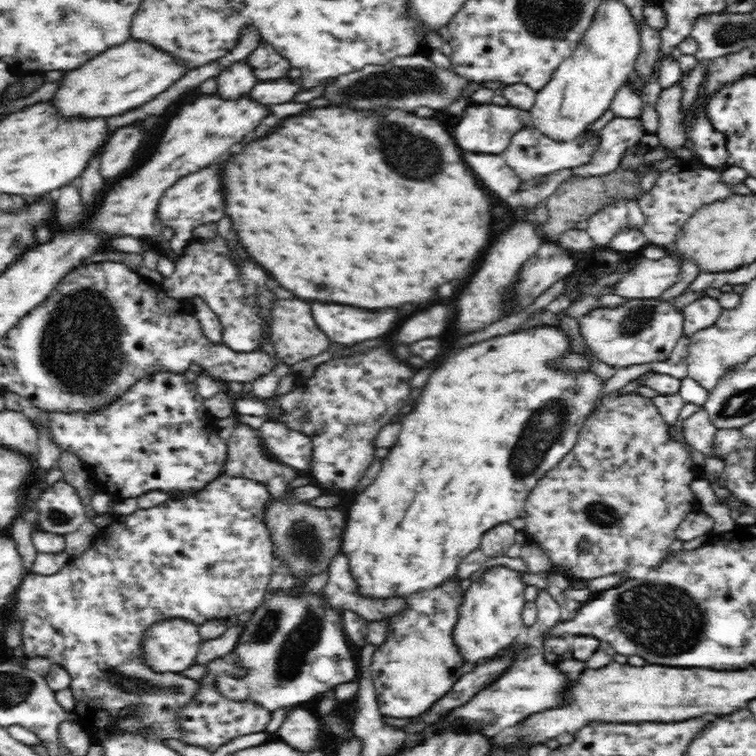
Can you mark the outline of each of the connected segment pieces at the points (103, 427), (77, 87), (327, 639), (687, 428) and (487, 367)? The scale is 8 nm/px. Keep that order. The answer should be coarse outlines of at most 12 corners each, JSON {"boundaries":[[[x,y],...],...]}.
{"boundaries":[[[185,371],[45,411],[116,499],[183,495],[227,441]],[[131,37],[66,78],[62,110],[118,116],[192,69]],[[294,576],[213,680],[271,715],[356,680],[342,611]],[[700,409],[680,422],[686,444],[706,456],[717,428]],[[554,328],[432,376],[340,552],[360,598],[457,577],[604,382]]]}

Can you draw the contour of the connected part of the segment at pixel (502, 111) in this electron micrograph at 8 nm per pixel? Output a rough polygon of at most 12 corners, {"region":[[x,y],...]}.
{"region":[[480,103],[464,112],[454,138],[464,150],[500,154],[527,111]]}

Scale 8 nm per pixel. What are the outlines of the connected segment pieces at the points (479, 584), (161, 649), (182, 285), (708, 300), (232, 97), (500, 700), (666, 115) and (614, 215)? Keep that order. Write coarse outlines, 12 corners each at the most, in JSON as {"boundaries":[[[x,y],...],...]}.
{"boundaries":[[[505,566],[464,592],[451,630],[472,668],[516,643],[526,584]],[[174,618],[146,632],[146,657],[158,671],[198,664],[200,624]],[[222,234],[191,238],[161,288],[200,296],[221,344],[262,351],[274,336],[274,276]],[[718,298],[692,302],[682,314],[683,333],[716,325],[724,309]],[[245,62],[234,63],[216,77],[216,95],[242,100],[257,83]],[[540,650],[398,750],[446,732],[496,736],[550,706],[564,676]],[[686,88],[662,90],[657,134],[662,146],[685,142],[688,131],[679,106]],[[618,200],[589,217],[598,246],[626,230],[643,230],[638,200]]]}

